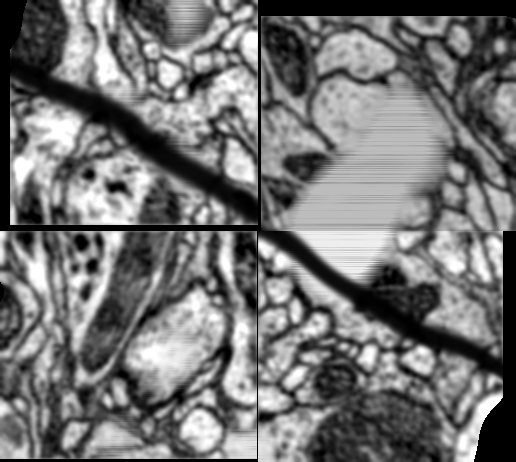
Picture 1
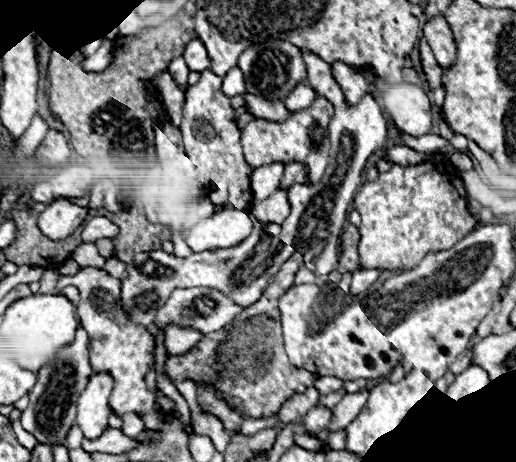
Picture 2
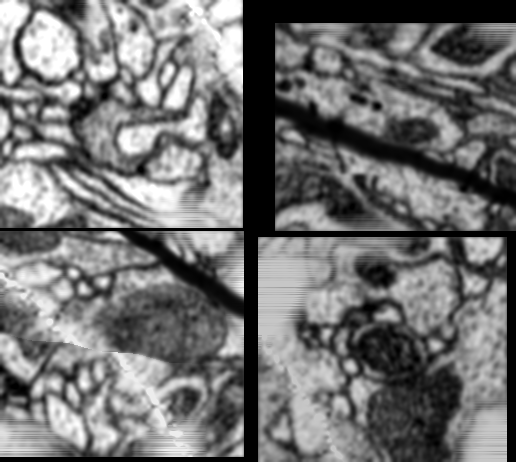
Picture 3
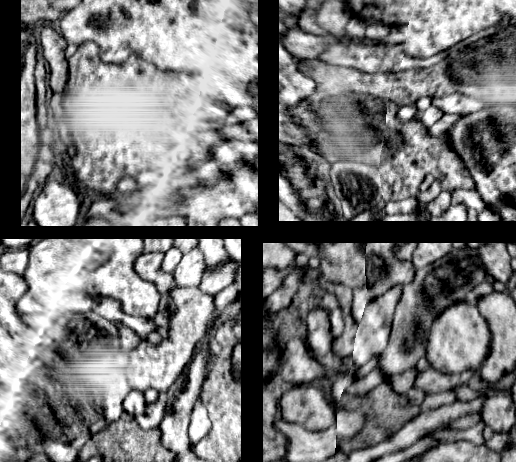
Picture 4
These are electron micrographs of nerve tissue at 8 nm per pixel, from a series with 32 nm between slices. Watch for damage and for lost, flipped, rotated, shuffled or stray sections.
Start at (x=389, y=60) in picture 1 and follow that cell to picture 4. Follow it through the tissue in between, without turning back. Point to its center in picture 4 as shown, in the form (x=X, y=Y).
(x=509, y=330)

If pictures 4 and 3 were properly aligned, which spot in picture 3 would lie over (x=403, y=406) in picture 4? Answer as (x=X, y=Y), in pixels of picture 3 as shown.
(x=87, y=121)

